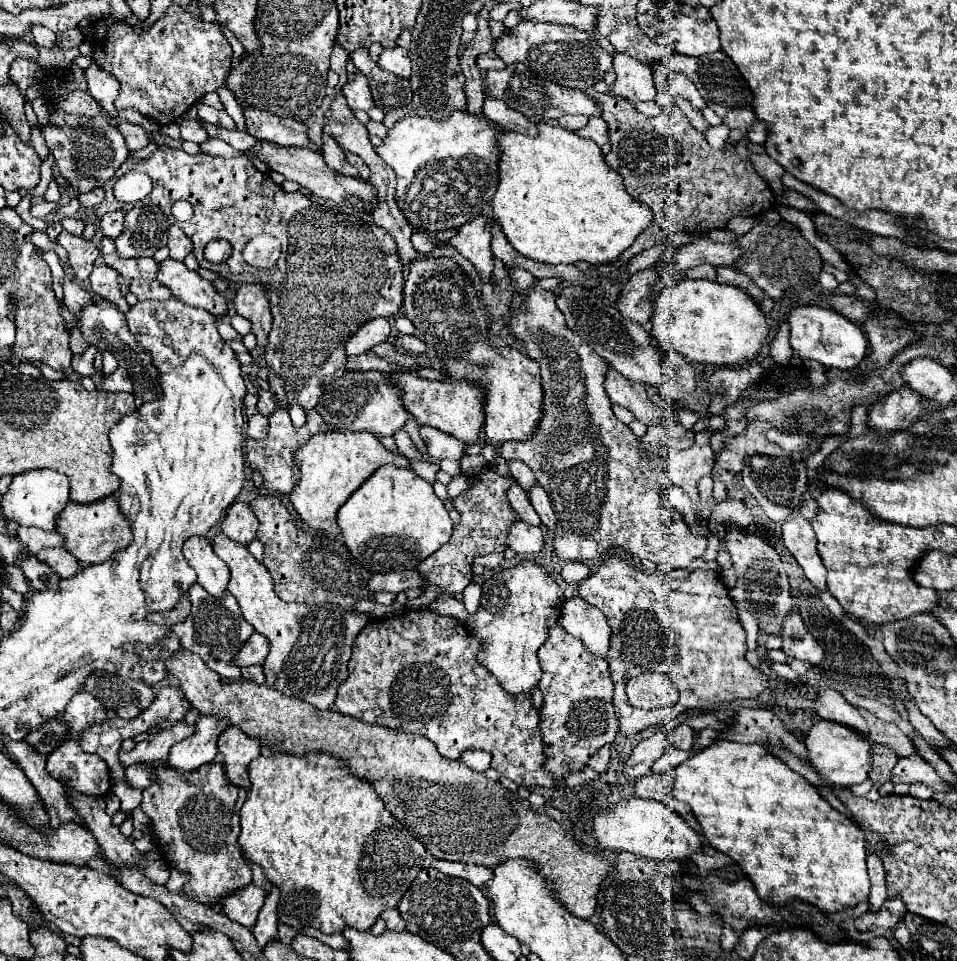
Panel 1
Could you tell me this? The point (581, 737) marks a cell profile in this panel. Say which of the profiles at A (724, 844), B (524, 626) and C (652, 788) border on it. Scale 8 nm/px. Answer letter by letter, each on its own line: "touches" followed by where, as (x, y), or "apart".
A: apart
B: touches (537, 652)
C: apart

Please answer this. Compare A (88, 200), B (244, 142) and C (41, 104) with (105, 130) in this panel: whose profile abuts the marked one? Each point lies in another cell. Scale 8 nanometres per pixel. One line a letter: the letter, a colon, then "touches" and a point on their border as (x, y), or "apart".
A: touches (91, 190)
B: apart
C: touches (48, 119)

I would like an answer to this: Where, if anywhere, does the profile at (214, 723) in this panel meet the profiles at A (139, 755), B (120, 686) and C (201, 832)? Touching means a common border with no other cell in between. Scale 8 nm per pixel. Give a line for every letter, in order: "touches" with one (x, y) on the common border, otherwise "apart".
A: touches (178, 742)
B: apart
C: touches (188, 771)

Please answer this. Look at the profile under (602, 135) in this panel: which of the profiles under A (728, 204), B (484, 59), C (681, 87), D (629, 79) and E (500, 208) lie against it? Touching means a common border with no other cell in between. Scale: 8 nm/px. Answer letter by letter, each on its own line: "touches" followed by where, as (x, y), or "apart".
A: touches (608, 134)
B: apart
C: apart
D: apart
E: touches (592, 140)

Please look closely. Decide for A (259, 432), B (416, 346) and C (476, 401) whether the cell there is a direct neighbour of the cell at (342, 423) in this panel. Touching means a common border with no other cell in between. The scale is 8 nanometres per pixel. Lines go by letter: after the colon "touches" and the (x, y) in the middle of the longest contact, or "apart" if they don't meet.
A: apart
B: apart
C: touches (401, 394)

